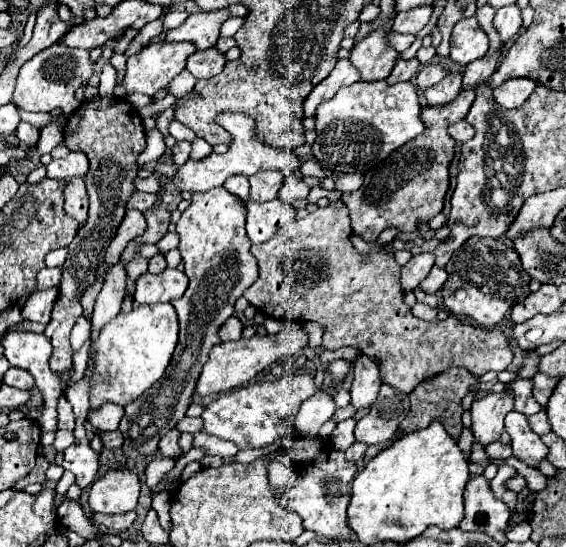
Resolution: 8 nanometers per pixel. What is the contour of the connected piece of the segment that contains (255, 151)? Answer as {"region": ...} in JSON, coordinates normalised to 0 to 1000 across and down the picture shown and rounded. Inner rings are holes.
{"region":[[[392,207],[380,218],[387,229],[398,238],[408,243],[415,258],[408,261],[405,276],[398,283],[383,283],[383,280],[373,280],[366,283],[362,291],[352,291],[352,294],[341,294],[341,291],[330,291],[327,302],[320,305],[309,305],[309,320],[306,320],[306,338],[323,353],[323,349],[369,349],[376,342],[387,342],[398,335],[398,327],[405,320],[415,320],[415,316],[429,316],[429,320],[451,320],[458,313],[472,313],[472,309],[493,309],[500,313],[504,320],[518,316],[525,305],[528,305],[528,291],[525,283],[504,276],[504,272],[493,272],[493,269],[479,269],[479,265],[468,265],[461,258],[451,254],[451,243],[447,243],[447,232],[451,232],[451,221],[429,207]]]}

